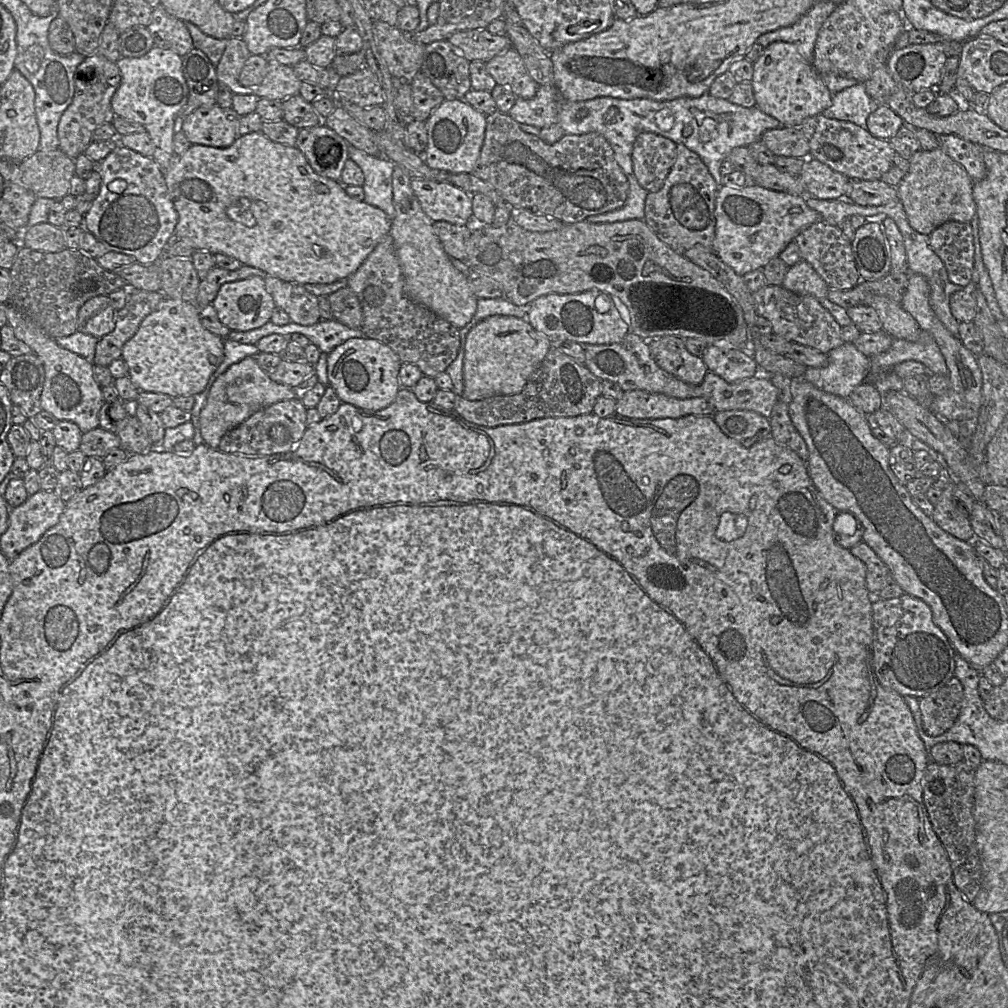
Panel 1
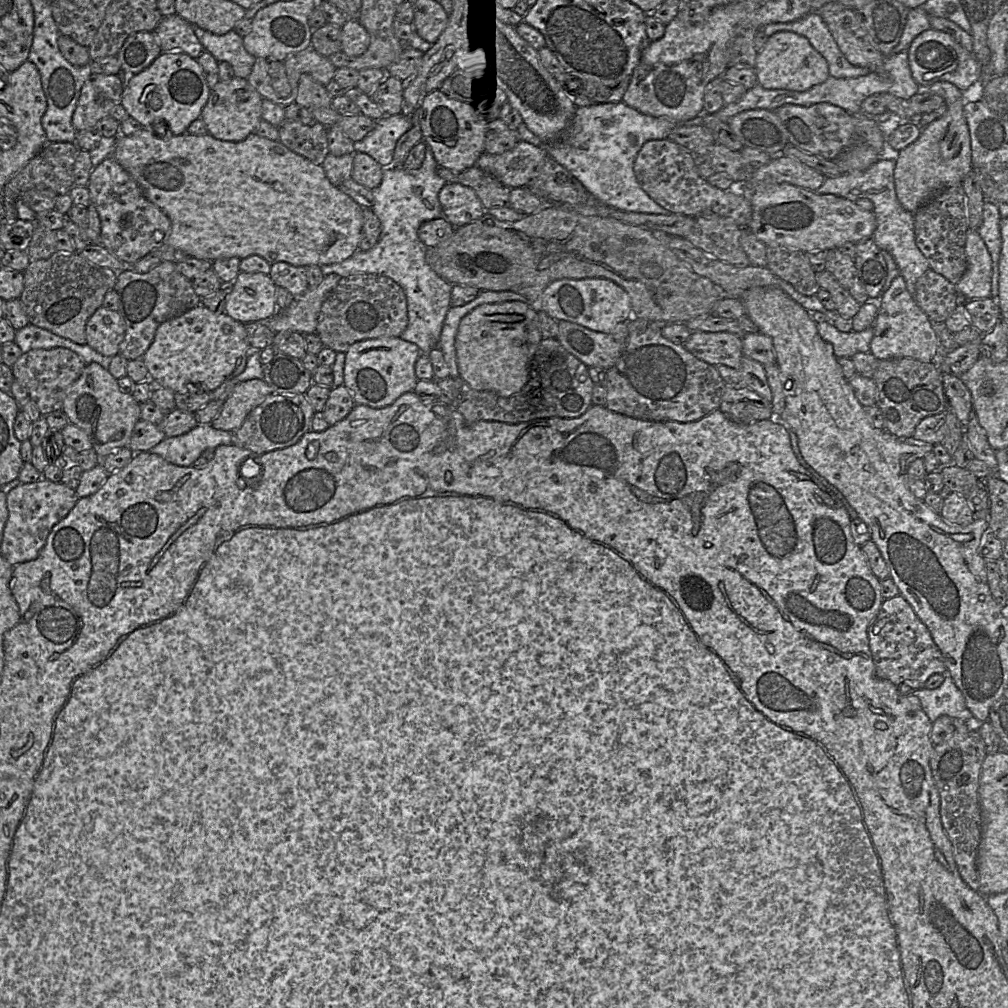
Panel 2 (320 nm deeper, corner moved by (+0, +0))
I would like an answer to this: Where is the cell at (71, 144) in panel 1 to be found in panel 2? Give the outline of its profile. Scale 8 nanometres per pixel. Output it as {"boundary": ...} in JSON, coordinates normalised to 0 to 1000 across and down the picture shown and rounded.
{"boundary":[[[91,72],[80,87],[75,108],[71,115],[71,123],[75,130],[94,127],[97,120],[109,114],[109,109],[119,103],[122,92],[122,82],[116,73]]]}

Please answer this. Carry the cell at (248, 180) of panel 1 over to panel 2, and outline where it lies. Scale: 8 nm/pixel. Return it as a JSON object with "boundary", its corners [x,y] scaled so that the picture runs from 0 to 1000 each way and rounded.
{"boundary":[[[167,126],[163,137],[155,136],[150,127],[141,127],[129,135],[115,137],[111,156],[133,177],[140,186],[147,198],[157,204],[170,220],[170,231],[167,243],[174,247],[178,253],[192,255],[198,258],[213,259],[218,256],[234,255],[242,257],[255,253],[266,261],[284,260],[291,264],[303,265],[308,263],[328,263],[341,259],[355,247],[358,228],[361,221],[360,205],[355,203],[348,195],[331,185],[324,177],[318,164],[313,164],[303,156],[289,150],[277,139],[271,140],[249,132],[238,141],[220,140],[208,133],[190,134],[186,131],[172,134]]]}

